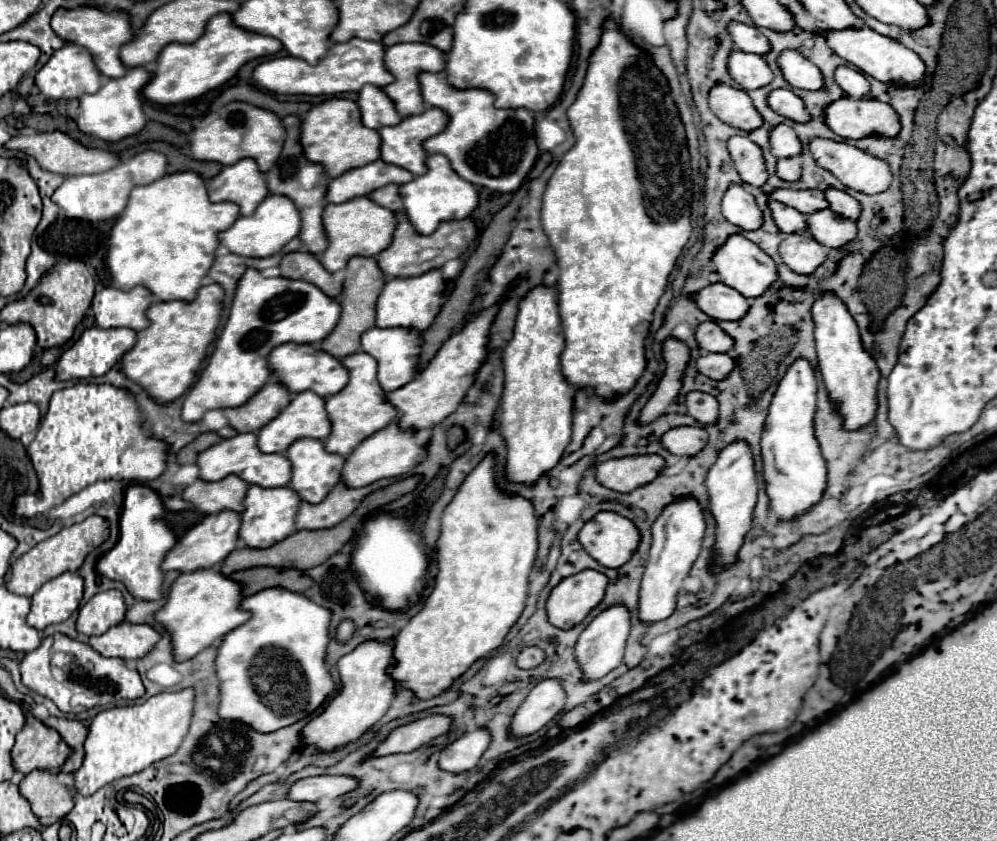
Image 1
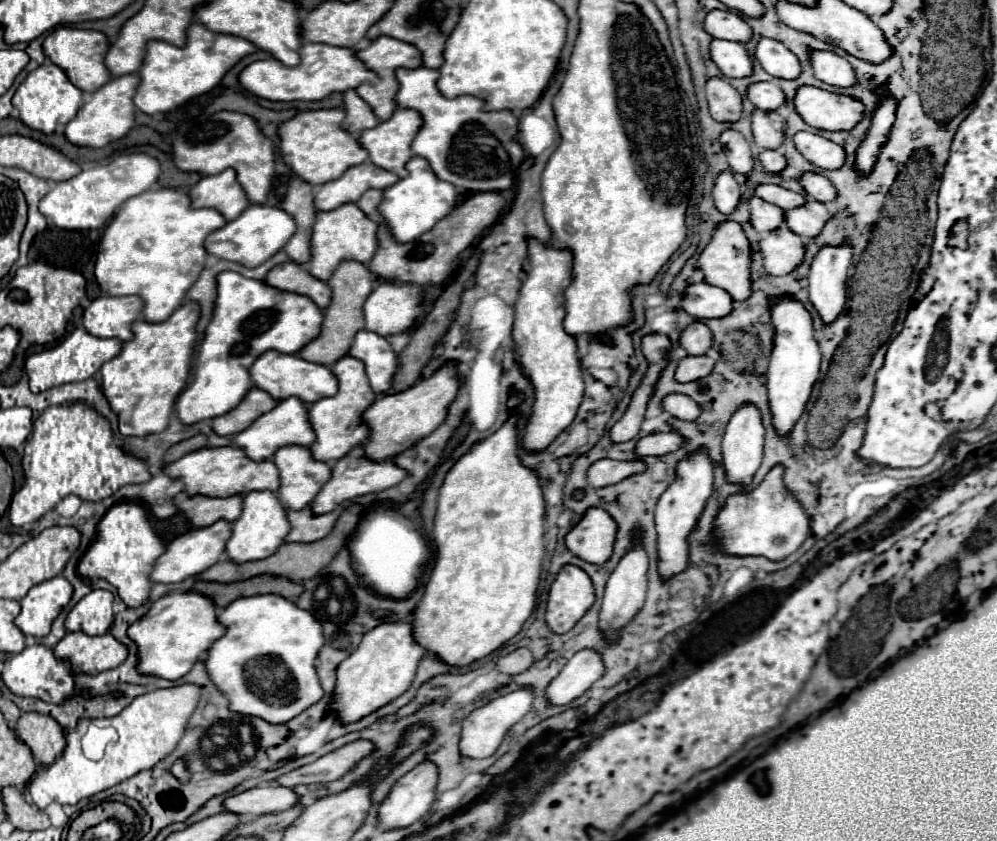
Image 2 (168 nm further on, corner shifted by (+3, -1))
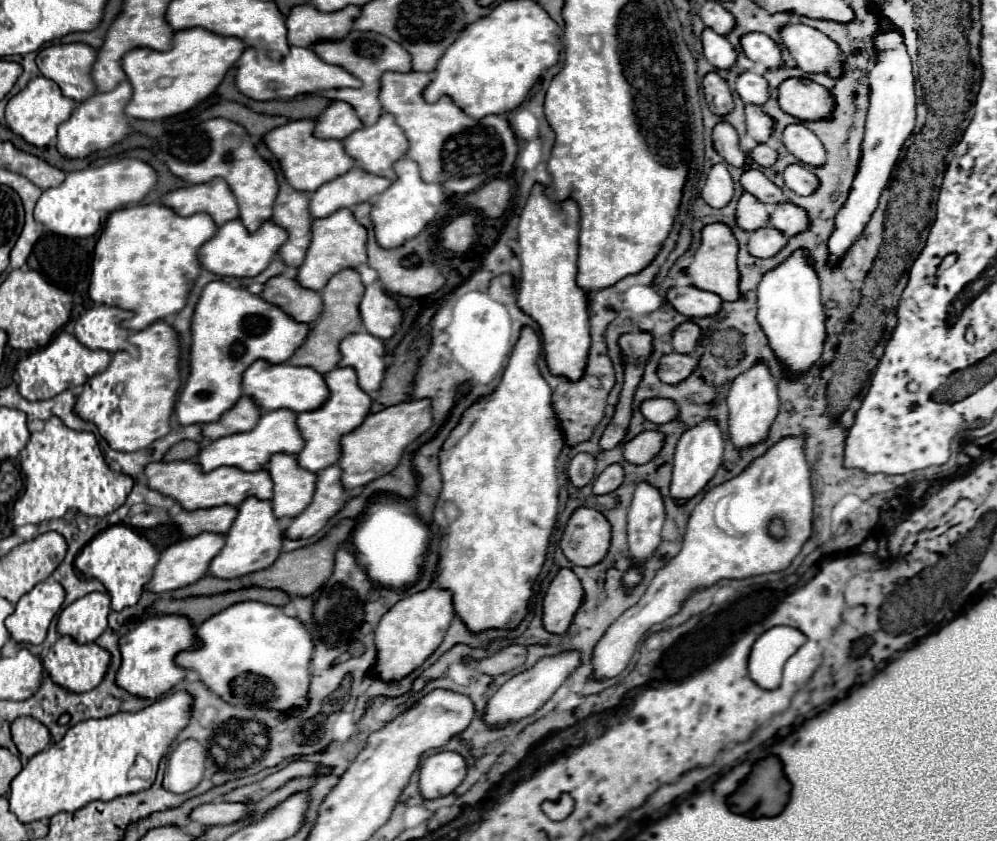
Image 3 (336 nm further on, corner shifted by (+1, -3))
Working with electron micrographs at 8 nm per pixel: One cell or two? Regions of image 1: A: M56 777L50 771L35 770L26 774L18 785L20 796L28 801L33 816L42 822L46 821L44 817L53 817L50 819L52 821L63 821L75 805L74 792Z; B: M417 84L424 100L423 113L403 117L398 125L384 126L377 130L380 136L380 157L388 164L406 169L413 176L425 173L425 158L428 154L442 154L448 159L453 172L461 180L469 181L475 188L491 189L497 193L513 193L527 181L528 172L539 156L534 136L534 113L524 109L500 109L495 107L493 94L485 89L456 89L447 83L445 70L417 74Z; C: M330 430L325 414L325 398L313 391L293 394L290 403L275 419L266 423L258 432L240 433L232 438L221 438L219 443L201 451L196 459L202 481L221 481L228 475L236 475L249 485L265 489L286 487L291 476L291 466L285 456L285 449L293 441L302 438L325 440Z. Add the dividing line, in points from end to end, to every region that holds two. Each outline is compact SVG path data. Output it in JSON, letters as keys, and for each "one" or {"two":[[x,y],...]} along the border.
{"A":"one","B":{"two":[[425,106],[436,107],[445,116],[444,127],[420,144],[429,153]]},"C":{"two":[[256,432],[256,444],[263,452],[281,452],[284,454]]}}

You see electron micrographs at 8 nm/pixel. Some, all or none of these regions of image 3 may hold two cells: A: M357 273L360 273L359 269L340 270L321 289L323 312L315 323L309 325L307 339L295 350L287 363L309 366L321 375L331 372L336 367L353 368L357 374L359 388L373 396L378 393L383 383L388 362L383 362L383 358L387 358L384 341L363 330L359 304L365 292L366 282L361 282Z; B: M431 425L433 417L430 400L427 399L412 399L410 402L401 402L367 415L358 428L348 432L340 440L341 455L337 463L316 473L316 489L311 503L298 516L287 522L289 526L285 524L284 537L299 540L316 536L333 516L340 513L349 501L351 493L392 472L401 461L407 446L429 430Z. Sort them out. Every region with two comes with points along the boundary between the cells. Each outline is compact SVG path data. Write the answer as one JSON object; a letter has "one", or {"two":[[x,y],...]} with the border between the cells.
{"A":{"two":[[362,330],[350,333],[338,344],[340,354],[337,362],[338,366]]},"B":{"two":[[337,463],[340,483],[346,490],[351,492]]}}

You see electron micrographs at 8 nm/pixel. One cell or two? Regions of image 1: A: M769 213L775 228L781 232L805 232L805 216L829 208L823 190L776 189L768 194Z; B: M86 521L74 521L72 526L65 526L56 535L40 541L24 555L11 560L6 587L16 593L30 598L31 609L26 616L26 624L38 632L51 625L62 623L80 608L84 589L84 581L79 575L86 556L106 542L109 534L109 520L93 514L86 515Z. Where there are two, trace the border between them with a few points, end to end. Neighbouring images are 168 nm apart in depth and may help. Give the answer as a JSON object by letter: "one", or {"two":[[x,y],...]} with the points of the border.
{"A":{"two":[[769,200],[778,200],[792,206],[804,216]]},"B":{"two":[[78,572],[69,570],[62,572],[44,582],[28,597]]}}

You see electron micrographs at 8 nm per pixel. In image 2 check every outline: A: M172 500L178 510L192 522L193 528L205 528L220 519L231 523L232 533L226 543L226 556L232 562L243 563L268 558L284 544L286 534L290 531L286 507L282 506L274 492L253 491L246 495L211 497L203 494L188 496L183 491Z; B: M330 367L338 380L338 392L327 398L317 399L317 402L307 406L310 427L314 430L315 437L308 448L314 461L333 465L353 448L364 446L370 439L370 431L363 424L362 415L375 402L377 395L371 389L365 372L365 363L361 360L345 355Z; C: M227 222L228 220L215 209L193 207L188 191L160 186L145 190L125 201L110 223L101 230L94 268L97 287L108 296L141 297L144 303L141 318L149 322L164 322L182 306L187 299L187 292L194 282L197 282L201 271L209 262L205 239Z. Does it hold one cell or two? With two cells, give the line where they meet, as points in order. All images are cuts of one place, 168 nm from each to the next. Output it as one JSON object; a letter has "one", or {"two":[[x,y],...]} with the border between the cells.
{"A":{"two":[[242,495],[240,514],[230,522]]},"B":"one","C":"one"}

